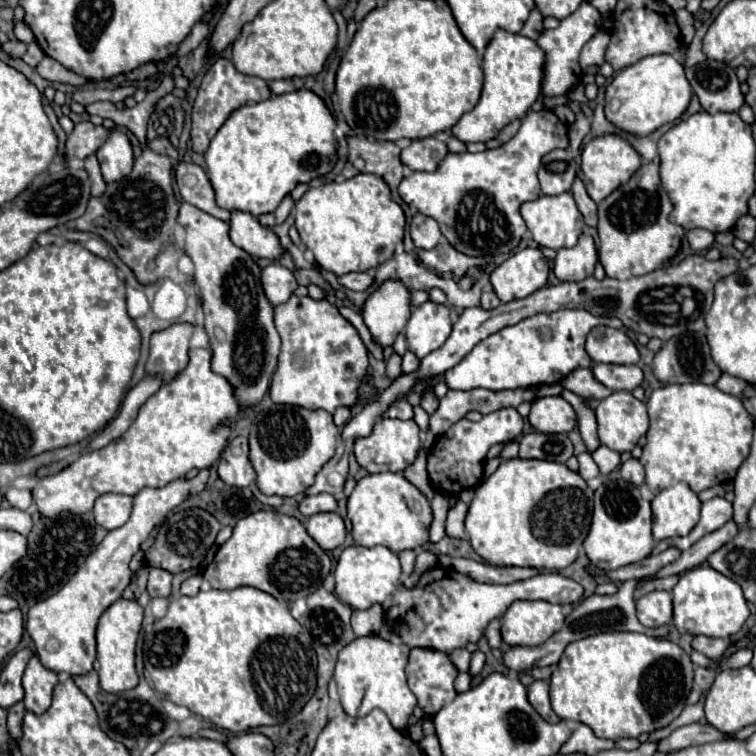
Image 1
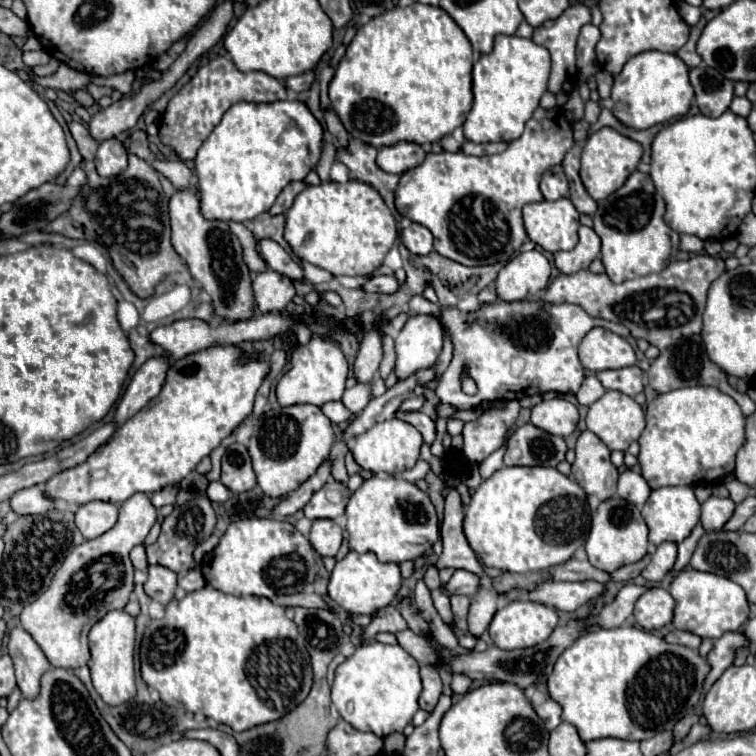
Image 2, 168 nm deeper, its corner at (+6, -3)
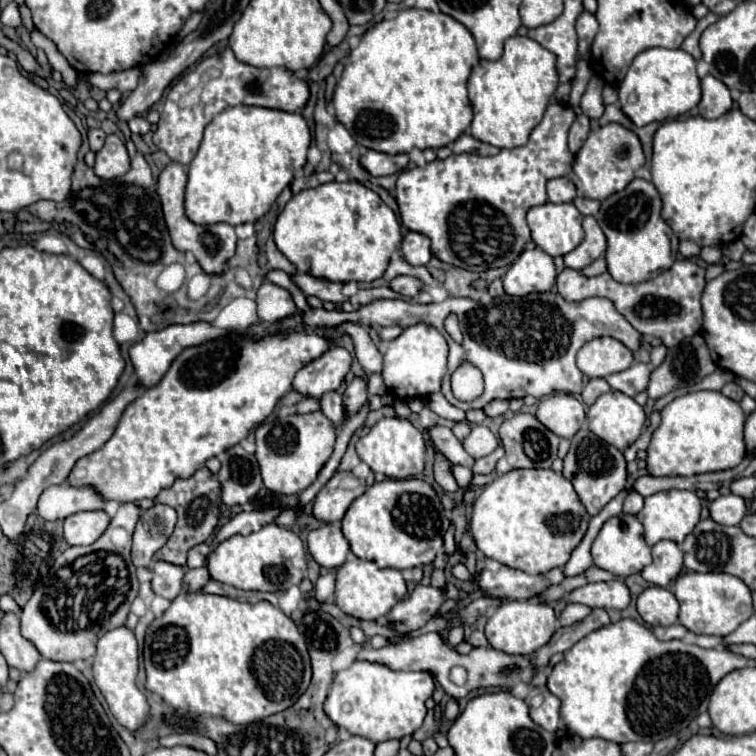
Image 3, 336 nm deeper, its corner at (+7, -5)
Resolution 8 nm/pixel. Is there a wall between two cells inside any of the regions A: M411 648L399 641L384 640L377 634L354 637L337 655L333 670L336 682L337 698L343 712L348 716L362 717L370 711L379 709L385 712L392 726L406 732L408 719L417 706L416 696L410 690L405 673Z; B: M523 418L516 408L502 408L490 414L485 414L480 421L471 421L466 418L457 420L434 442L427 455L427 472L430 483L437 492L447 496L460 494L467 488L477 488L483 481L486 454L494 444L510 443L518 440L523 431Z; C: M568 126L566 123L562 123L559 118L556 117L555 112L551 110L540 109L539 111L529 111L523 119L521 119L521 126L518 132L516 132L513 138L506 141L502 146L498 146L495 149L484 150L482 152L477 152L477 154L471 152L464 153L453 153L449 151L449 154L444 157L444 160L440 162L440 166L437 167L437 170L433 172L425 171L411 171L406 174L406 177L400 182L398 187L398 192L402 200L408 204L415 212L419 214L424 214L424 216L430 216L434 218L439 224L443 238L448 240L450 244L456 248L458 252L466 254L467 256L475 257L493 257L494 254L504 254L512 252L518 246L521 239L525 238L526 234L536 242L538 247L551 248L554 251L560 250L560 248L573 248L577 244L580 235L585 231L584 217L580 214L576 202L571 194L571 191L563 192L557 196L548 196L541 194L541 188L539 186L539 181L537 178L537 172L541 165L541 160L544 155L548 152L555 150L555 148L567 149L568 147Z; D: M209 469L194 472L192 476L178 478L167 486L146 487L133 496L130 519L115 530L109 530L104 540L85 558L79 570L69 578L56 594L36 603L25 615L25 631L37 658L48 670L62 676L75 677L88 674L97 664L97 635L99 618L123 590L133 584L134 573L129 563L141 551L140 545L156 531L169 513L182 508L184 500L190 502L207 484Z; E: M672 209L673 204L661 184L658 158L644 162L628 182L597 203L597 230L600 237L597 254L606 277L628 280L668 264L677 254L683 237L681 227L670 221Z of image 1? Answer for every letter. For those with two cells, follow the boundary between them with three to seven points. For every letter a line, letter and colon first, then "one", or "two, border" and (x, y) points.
A: one
B: one
C: two, border (541, 194), (535, 199), (525, 201), (519, 207), (520, 215), (528, 233)
D: one
E: one

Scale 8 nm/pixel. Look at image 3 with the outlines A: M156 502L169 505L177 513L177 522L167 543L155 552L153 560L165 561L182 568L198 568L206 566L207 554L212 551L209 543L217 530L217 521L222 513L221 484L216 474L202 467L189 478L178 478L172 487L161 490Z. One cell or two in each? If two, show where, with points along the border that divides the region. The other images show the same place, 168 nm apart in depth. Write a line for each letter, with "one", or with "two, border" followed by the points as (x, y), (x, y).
A: two, border (208, 542), (196, 544), (186, 554), (187, 566)

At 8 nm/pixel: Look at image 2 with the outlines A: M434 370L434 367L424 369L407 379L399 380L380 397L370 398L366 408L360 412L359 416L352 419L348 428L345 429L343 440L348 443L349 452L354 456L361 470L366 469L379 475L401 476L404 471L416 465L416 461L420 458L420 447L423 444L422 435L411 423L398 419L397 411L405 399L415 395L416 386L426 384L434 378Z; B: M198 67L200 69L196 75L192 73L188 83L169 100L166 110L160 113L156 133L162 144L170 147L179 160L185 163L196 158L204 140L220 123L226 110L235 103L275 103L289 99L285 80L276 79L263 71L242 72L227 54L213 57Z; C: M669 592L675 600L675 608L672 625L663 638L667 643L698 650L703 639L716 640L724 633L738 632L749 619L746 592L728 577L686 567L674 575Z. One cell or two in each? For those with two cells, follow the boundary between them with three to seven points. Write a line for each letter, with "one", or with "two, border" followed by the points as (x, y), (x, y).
A: two, border (396, 416), (373, 424), (365, 431), (357, 434), (349, 443)
B: one
C: two, border (671, 627), (689, 630), (702, 639)

